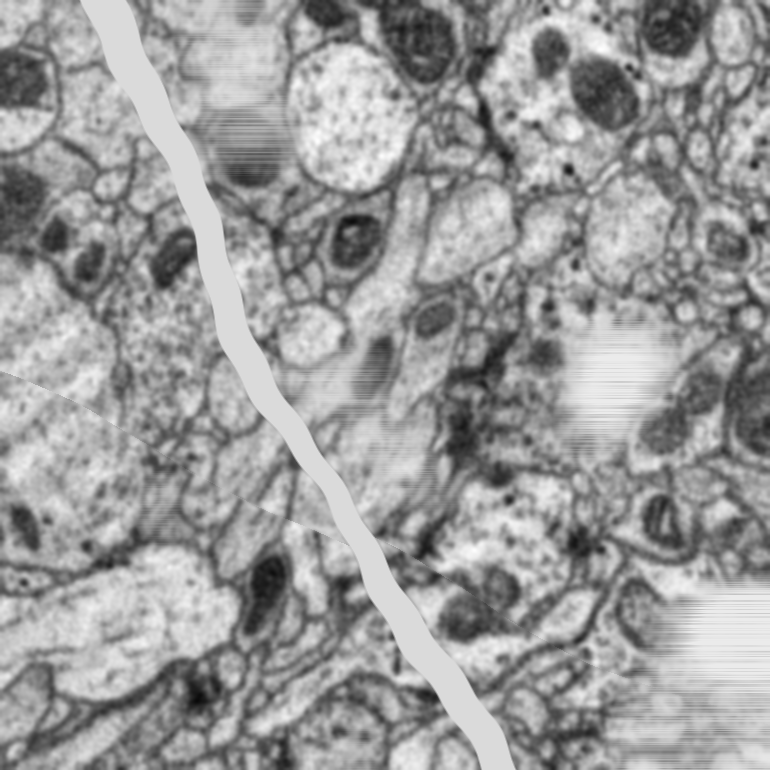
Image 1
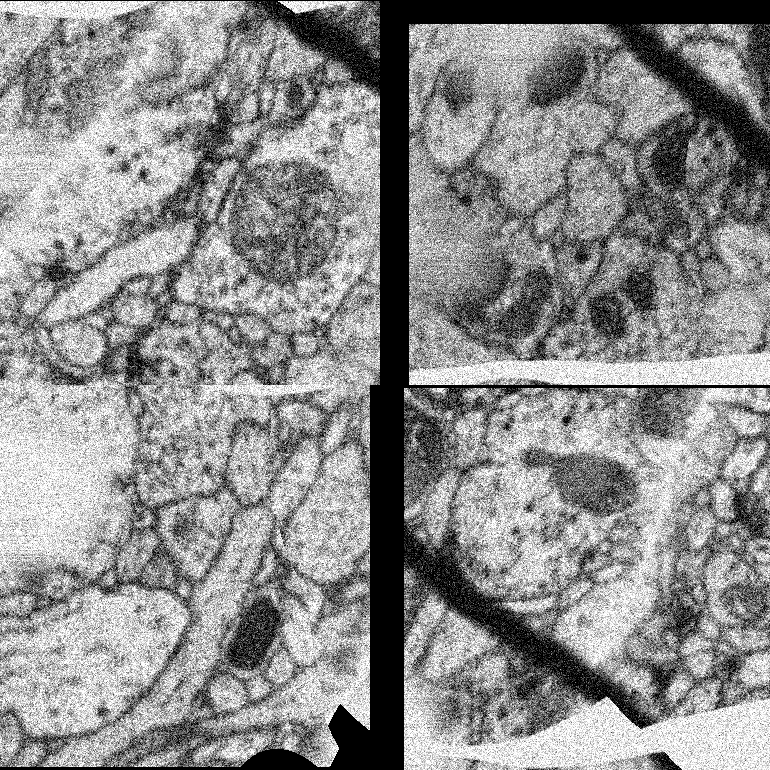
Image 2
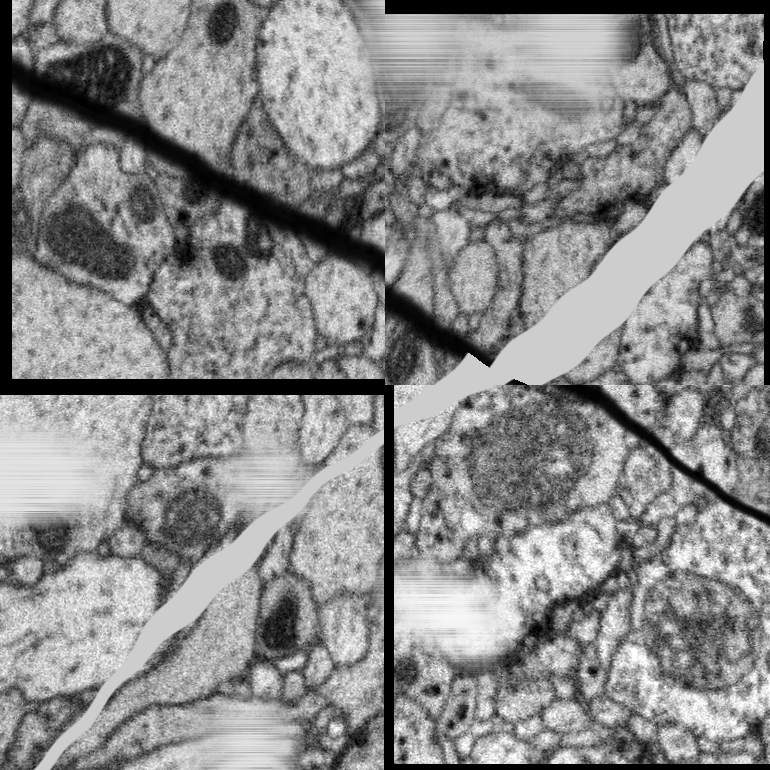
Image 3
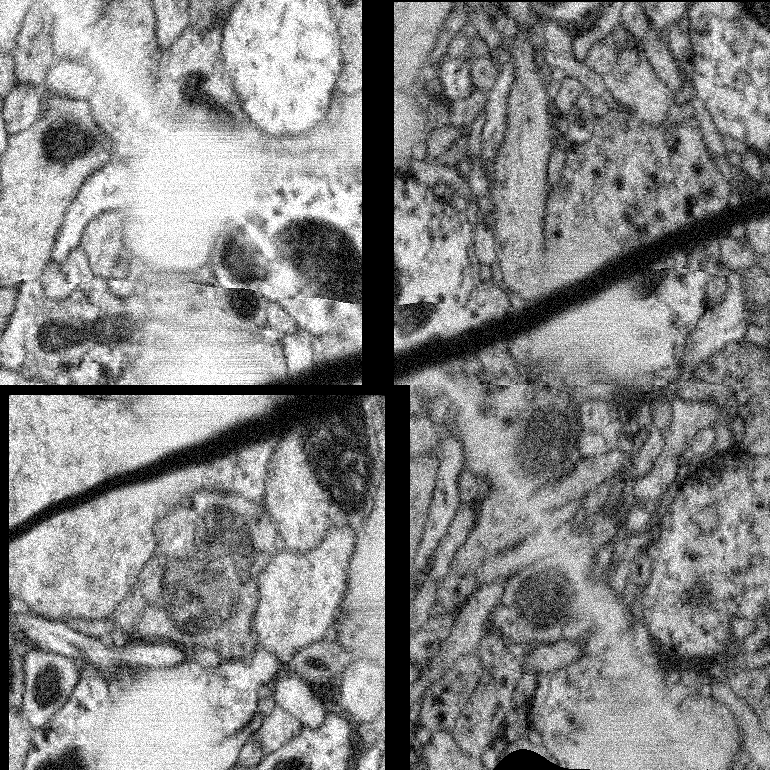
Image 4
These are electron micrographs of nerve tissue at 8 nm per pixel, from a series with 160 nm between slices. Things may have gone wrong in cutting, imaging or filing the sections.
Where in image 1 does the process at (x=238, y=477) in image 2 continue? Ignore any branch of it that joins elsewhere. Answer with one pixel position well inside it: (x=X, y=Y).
(x=233, y=390)

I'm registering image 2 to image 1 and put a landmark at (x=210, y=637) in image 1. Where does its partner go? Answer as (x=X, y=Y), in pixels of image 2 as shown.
(x=203, y=657)

